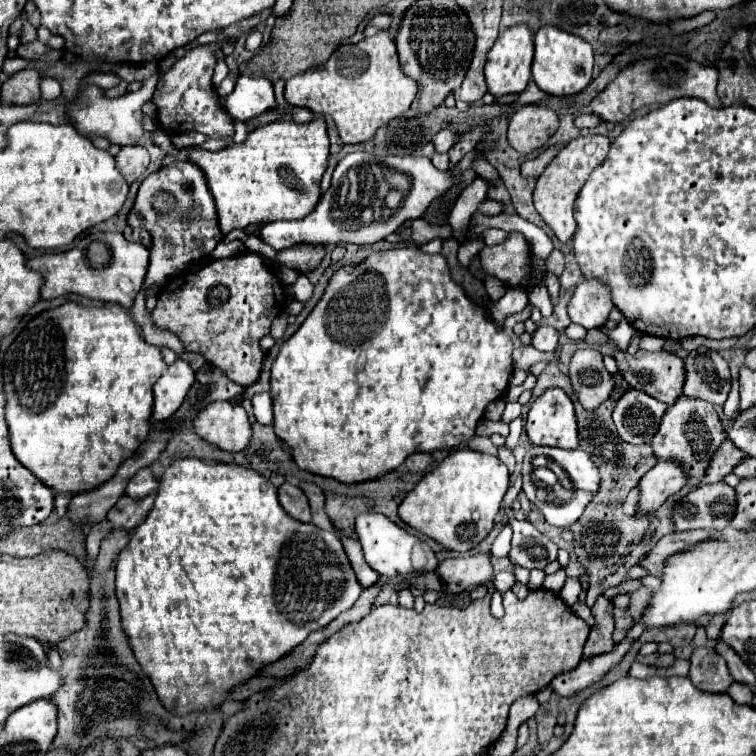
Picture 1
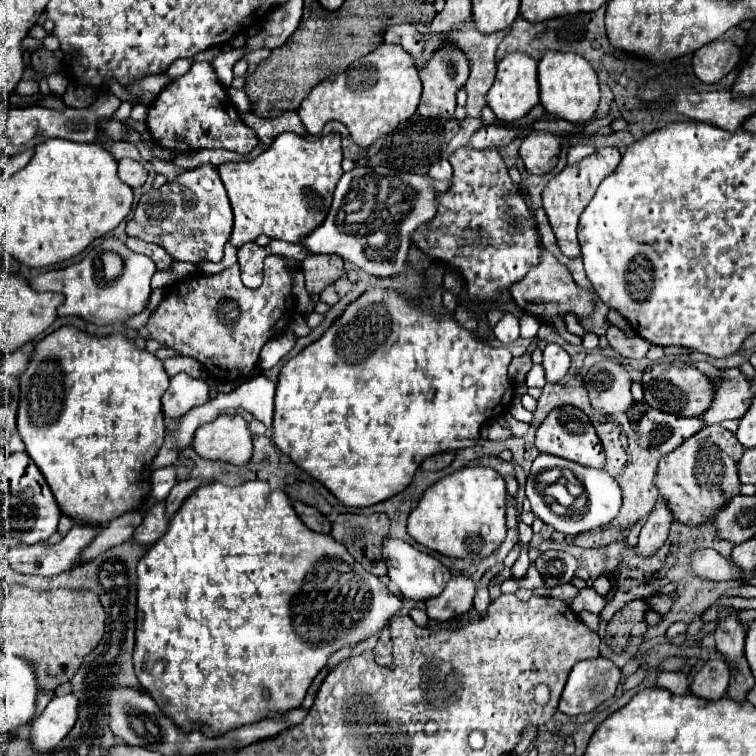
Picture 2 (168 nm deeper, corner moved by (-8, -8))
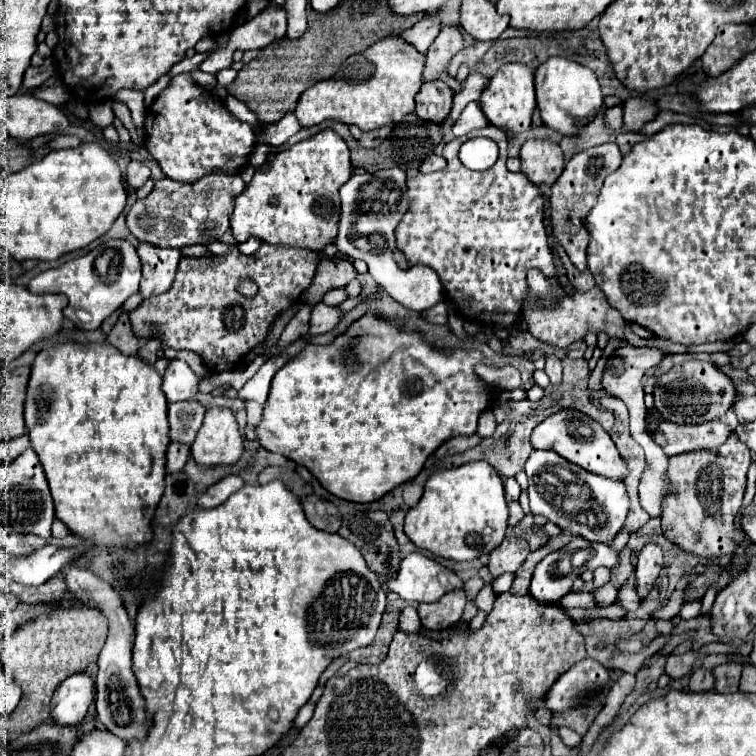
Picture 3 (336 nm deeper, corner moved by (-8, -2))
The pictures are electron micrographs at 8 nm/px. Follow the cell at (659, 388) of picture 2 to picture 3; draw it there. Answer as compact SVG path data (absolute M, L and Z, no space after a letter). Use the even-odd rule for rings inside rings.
M687 360L681 364L675 364L671 372L663 374L661 382L653 390L655 408L661 412L661 416L675 424L701 424L719 420L735 402L737 390L733 382L711 362L703 360Z

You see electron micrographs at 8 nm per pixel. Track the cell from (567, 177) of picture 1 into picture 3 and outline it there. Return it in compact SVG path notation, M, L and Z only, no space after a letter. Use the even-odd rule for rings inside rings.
M603 144L603 146L595 146L589 150L583 150L579 154L575 154L563 174L557 178L557 182L551 186L551 226L553 226L553 234L559 240L559 244L565 248L565 252L569 254L573 266L583 272L587 268L587 246L589 246L589 232L583 228L577 228L571 224L571 214L579 214L581 218L585 218L589 214L589 210L595 206L599 190L603 186L603 178L609 176L611 172L615 172L621 166L621 152L617 148L617 144Z

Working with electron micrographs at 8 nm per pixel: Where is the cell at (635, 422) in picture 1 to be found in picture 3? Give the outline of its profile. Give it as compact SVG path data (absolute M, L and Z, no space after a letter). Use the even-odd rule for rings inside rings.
M721 420L705 422L699 426L679 426L673 422L663 422L655 432L655 442L665 450L667 456L677 456L693 450L715 450L729 438L731 432L733 428L723 424Z

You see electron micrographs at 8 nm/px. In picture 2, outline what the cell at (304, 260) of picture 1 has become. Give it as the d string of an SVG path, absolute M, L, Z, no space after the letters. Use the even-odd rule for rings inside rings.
M311 254L301 262L305 286L313 302L319 300L319 292L333 284L343 272L343 260L337 254Z

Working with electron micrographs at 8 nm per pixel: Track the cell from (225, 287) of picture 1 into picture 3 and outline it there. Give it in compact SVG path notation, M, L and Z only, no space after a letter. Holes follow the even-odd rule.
M263 244L251 256L241 254L237 248L221 256L211 252L201 258L181 256L171 288L165 294L143 300L129 312L129 320L139 338L151 340L159 336L173 350L191 350L201 356L211 372L233 370L253 348L267 340L277 316L311 286L317 264L317 252L271 244ZM245 278L257 282L259 292L255 298L245 298L237 292L239 280Z

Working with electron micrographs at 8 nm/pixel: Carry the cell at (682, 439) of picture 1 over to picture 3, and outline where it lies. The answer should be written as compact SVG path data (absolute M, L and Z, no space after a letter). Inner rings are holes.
M731 434L717 450L699 450L669 458L667 476L675 484L677 494L663 502L663 536L685 552L707 560L733 556L739 546L751 544L741 530L737 516L747 488L747 470L751 462L751 450L745 448L735 434Z

